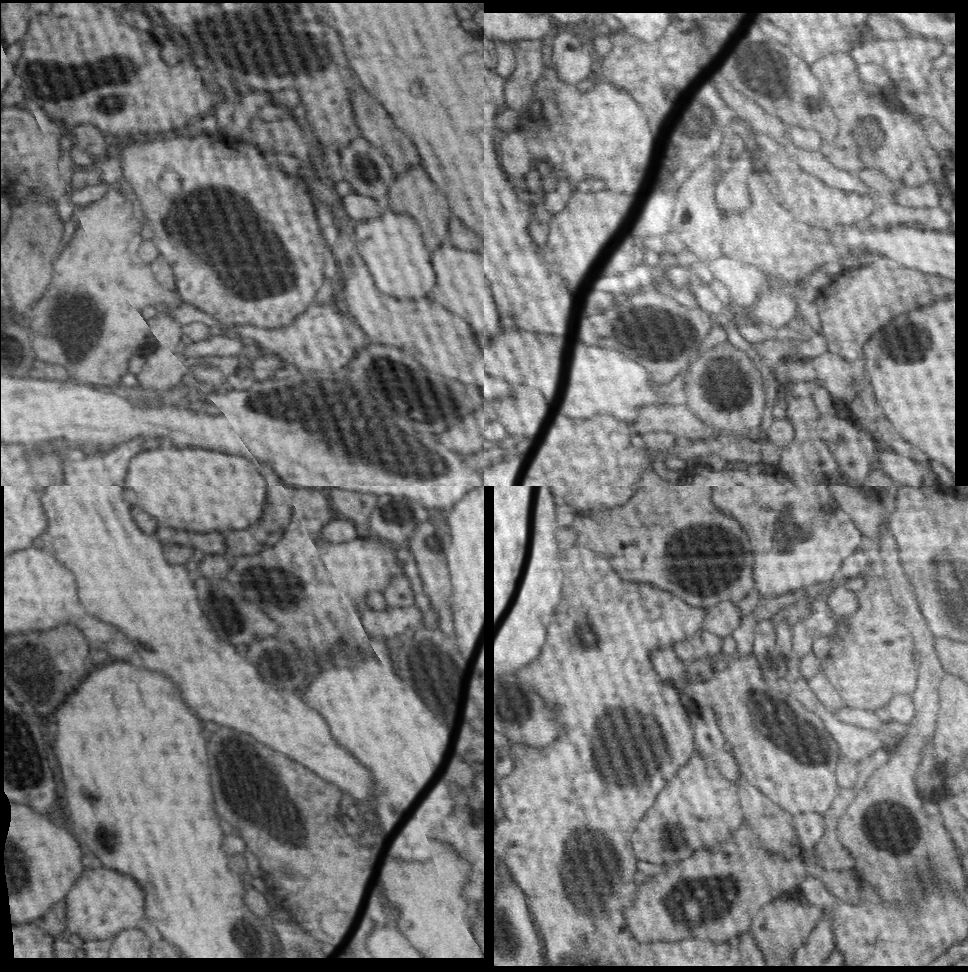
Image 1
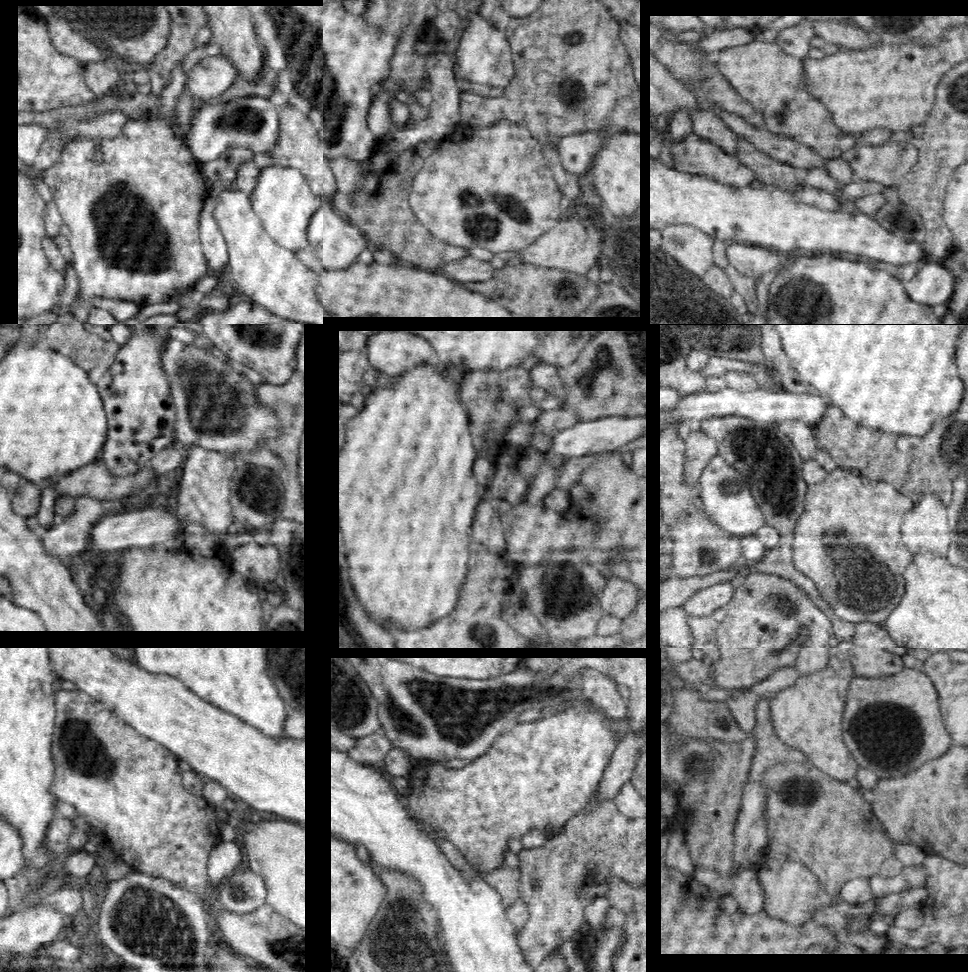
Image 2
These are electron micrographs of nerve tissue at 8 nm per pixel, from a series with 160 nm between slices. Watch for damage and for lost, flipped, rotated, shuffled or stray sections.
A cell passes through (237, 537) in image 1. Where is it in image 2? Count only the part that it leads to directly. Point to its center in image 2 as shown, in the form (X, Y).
(141, 421)

